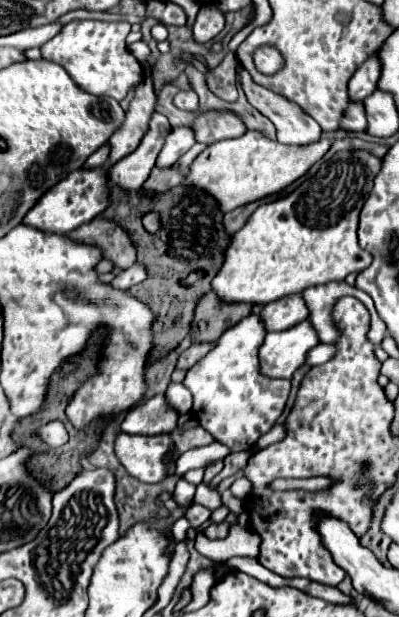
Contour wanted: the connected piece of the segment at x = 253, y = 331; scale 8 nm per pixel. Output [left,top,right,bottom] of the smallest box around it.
[183,316,289,452]

